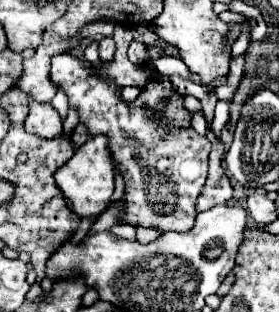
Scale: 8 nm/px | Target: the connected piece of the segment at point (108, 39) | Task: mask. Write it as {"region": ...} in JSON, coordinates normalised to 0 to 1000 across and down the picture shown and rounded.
{"region":[[[373,115],[351,128],[351,167],[358,167],[358,192],[366,199],[394,199],[409,186],[416,167],[416,135],[401,115]]]}

